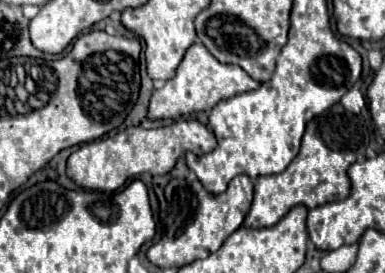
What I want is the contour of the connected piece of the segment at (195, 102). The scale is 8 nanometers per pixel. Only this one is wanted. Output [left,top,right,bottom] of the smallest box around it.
[147,42,261,120]

